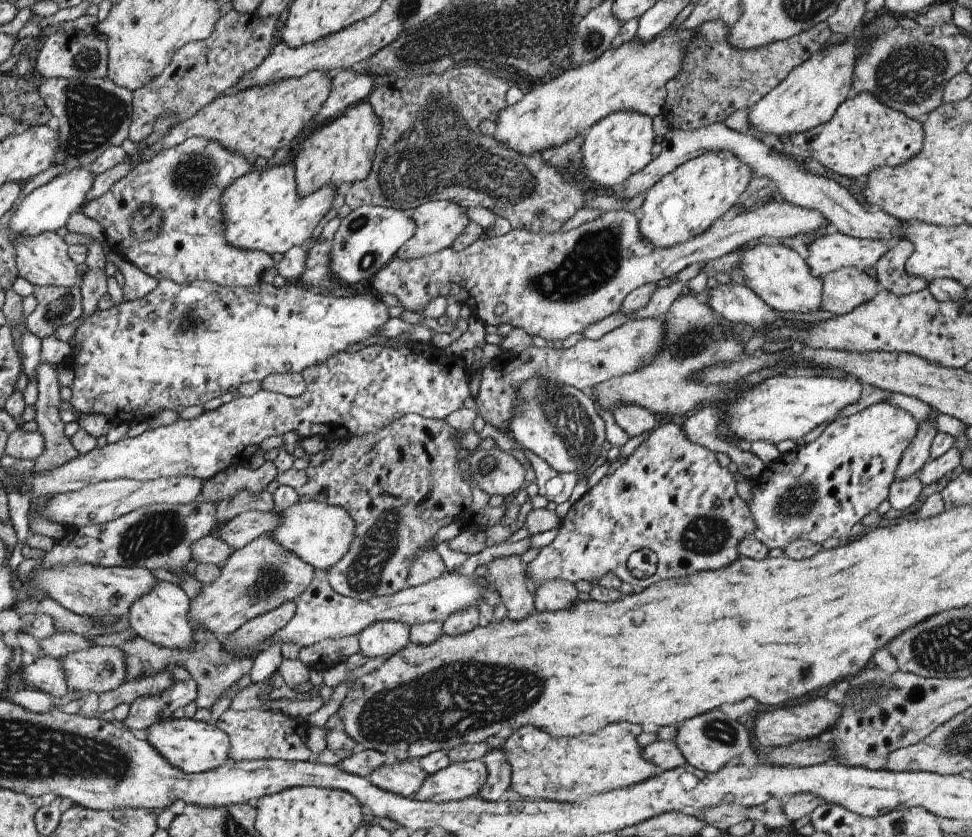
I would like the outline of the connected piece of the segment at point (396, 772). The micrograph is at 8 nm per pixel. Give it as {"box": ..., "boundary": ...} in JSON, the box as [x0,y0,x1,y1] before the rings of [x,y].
{"box":[370,760,426,797],"boundary":[[[405,760],[376,767],[370,773],[370,782],[389,793],[412,797],[426,777],[420,765],[415,766],[410,760]]]}

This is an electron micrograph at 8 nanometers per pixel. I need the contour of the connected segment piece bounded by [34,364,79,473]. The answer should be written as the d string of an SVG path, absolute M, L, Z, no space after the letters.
M40 364L36 370L38 381L38 398L35 402L37 415L35 421L38 424L37 431L44 439L45 447L44 452L35 462L34 473L38 471L49 471L50 469L62 466L65 462L76 458L79 452L74 448L70 438L65 433L65 423L60 419L60 412L58 404L60 404L60 384L58 383L58 374L56 369L58 365Z

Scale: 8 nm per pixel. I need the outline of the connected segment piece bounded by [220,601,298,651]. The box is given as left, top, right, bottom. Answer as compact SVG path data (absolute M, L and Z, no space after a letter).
M290 601L245 622L238 630L221 637L221 648L222 642L228 651L245 651L264 643L290 622L297 605L297 601Z

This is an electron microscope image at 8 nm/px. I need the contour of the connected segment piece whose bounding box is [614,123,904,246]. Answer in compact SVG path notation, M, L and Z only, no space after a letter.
M714 123L693 131L672 128L665 134L661 145L662 151L657 158L652 159L640 172L631 174L619 189L615 189L614 194L619 192L620 196L616 199L628 198L630 200L638 194L646 194L658 180L672 172L677 166L705 152L729 150L741 161L751 166L754 176L762 174L762 177L770 177L774 181L773 185L776 186L776 192L780 199L801 207L819 210L826 217L833 231L859 239L884 241L893 244L893 246L901 240L903 234L901 225L904 221L882 209L862 206L846 188L834 179L813 175L805 166L797 166L796 159L789 159L780 153L774 153L763 142L760 142L760 139L756 139L750 134L740 134L728 128L724 123Z

